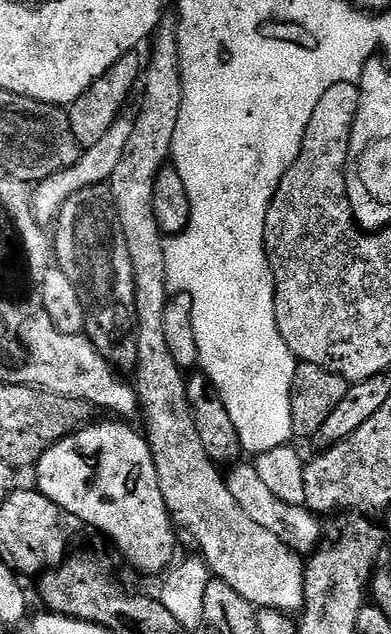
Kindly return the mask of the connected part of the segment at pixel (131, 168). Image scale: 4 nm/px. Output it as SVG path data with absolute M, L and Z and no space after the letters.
M162 16L161 22L158 23L157 29L153 32L151 38L151 46L153 45L153 54L147 57L143 65L143 89L145 85L145 95L141 99L141 110L135 113L133 117L133 130L131 131L131 140L127 143L127 148L123 150L123 156L119 159L119 163L115 167L115 175L111 175L108 187L113 192L113 202L117 208L119 215L119 223L123 227L123 239L127 239L127 252L131 254L131 271L135 271L135 311L137 312L137 346L139 347L139 355L137 356L137 367L135 370L135 388L141 399L141 407L143 410L143 418L145 417L145 429L143 428L143 436L149 443L149 450L155 459L155 469L159 475L159 491L163 491L163 503L167 503L170 514L178 526L189 525L189 533L197 540L200 556L204 557L205 564L209 566L209 572L216 580L227 583L227 587L235 587L235 591L239 591L239 595L243 595L243 599L247 599L257 609L281 609L284 613L290 615L296 614L298 611L304 610L305 607L305 561L298 554L287 547L287 543L283 543L283 539L279 535L273 535L267 527L262 527L259 523L255 523L255 519L251 519L251 515L247 515L247 511L243 511L243 507L235 499L235 495L231 495L229 490L228 480L220 473L218 462L213 461L207 455L206 449L203 447L203 442L199 439L199 431L195 427L195 415L191 415L191 403L187 399L187 380L186 374L179 367L179 363L175 363L175 355L171 355L171 351L167 344L167 334L165 333L163 318L167 312L167 303L171 296L171 290L167 283L167 259L165 258L165 239L166 234L162 233L159 227L159 219L155 219L155 179L159 175L159 171L166 168L167 162L170 160L173 152L173 140L175 139L175 126L179 123L179 111L183 107L183 79L181 78L181 64L179 63L179 51L177 50L177 23L172 16Z

